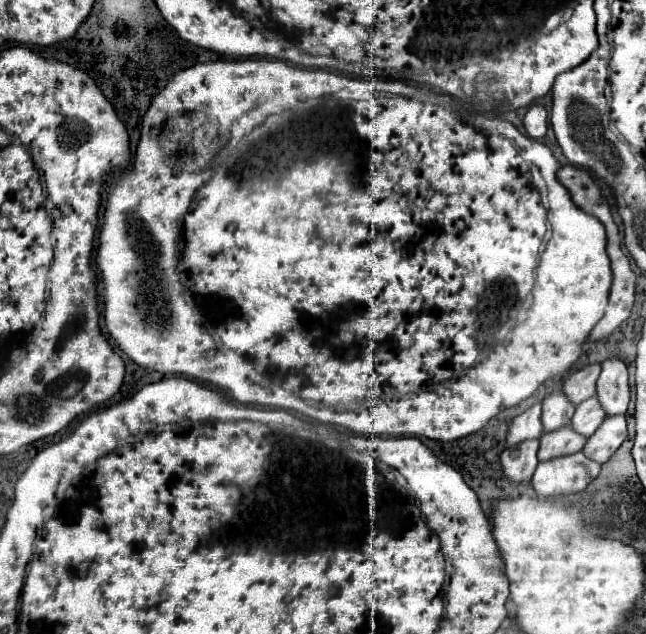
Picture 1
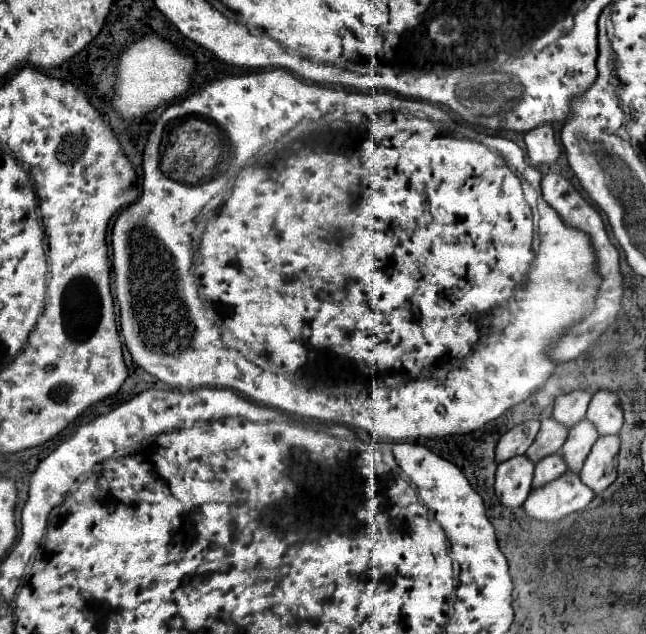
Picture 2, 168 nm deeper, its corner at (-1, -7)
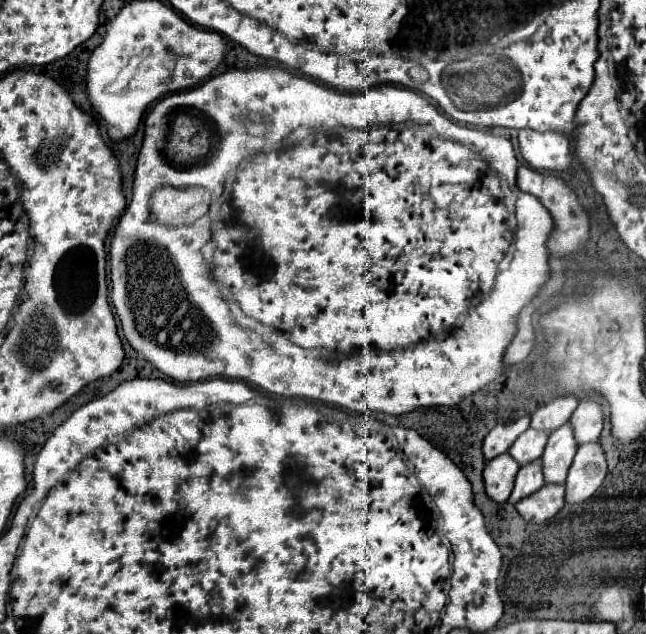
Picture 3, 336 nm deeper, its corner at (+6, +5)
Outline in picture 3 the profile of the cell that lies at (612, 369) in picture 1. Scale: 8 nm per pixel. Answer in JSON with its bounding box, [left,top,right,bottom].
[570,398,604,444]

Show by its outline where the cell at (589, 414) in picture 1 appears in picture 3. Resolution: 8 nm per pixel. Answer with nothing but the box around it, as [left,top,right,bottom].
[542,424,578,484]

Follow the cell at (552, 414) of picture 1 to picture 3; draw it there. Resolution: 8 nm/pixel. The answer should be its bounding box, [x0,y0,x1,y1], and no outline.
[508,428,550,466]

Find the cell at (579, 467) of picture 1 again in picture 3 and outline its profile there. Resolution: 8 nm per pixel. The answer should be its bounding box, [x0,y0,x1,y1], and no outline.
[516,484,564,522]

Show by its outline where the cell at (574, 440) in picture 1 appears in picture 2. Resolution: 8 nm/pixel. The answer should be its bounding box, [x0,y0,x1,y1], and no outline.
[533,454,567,488]

